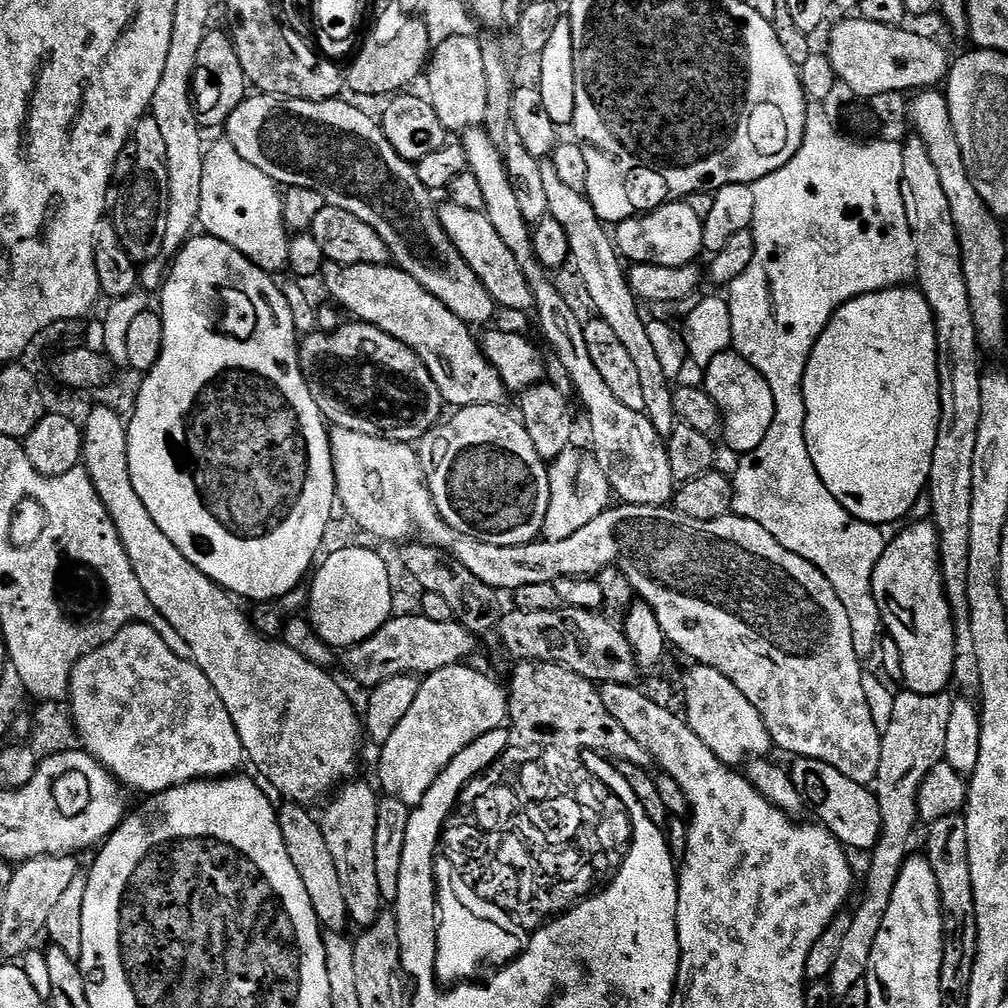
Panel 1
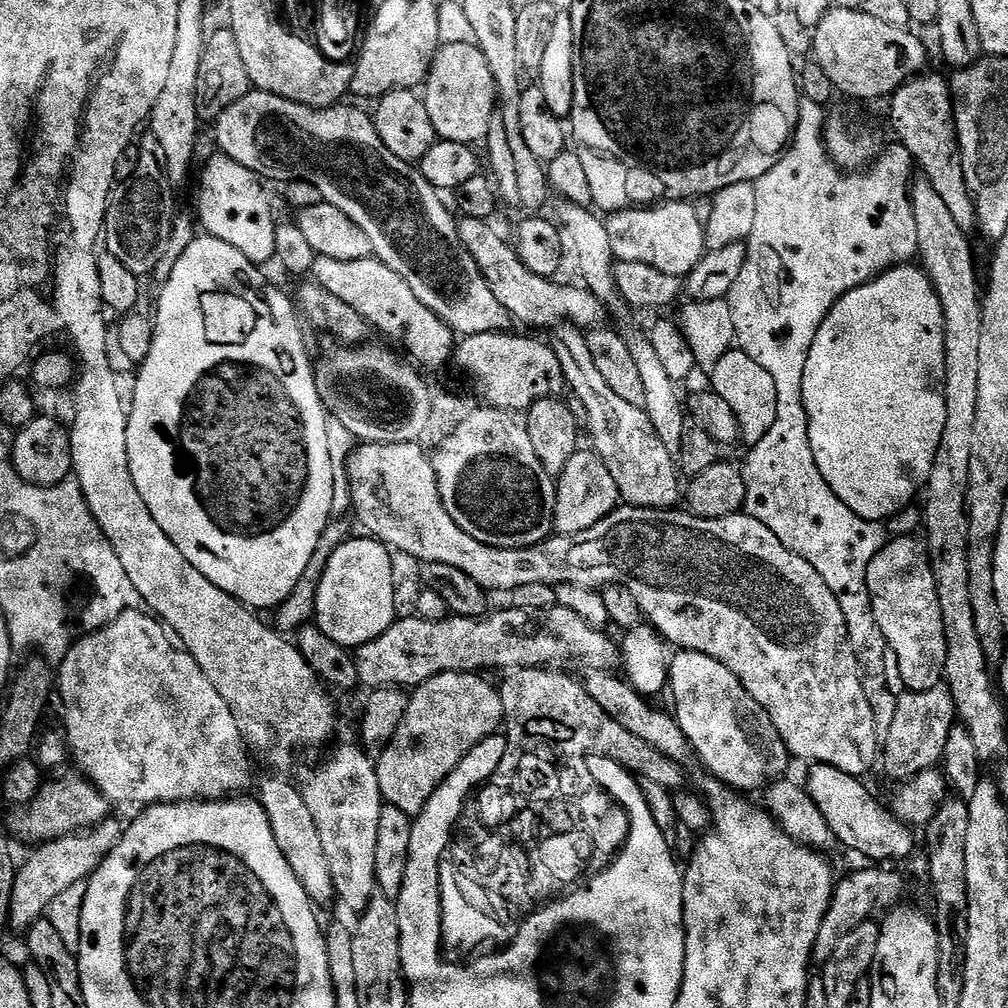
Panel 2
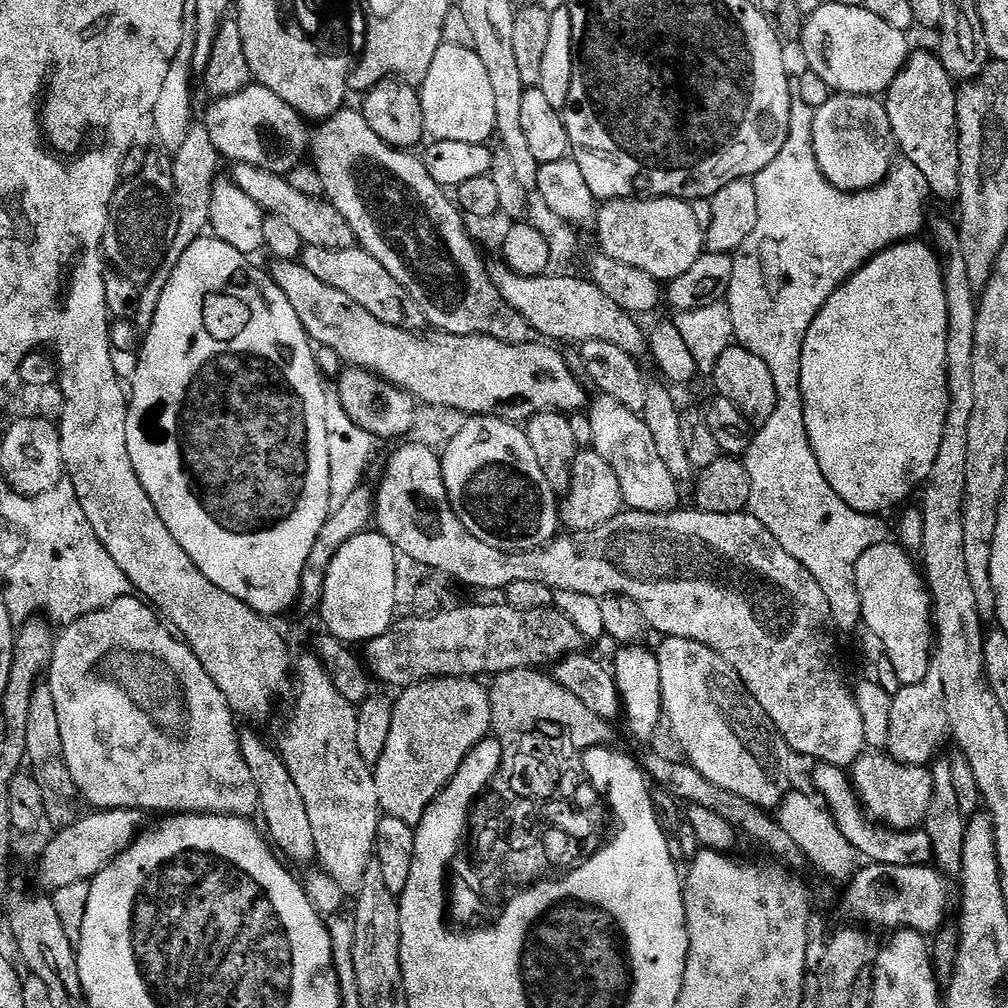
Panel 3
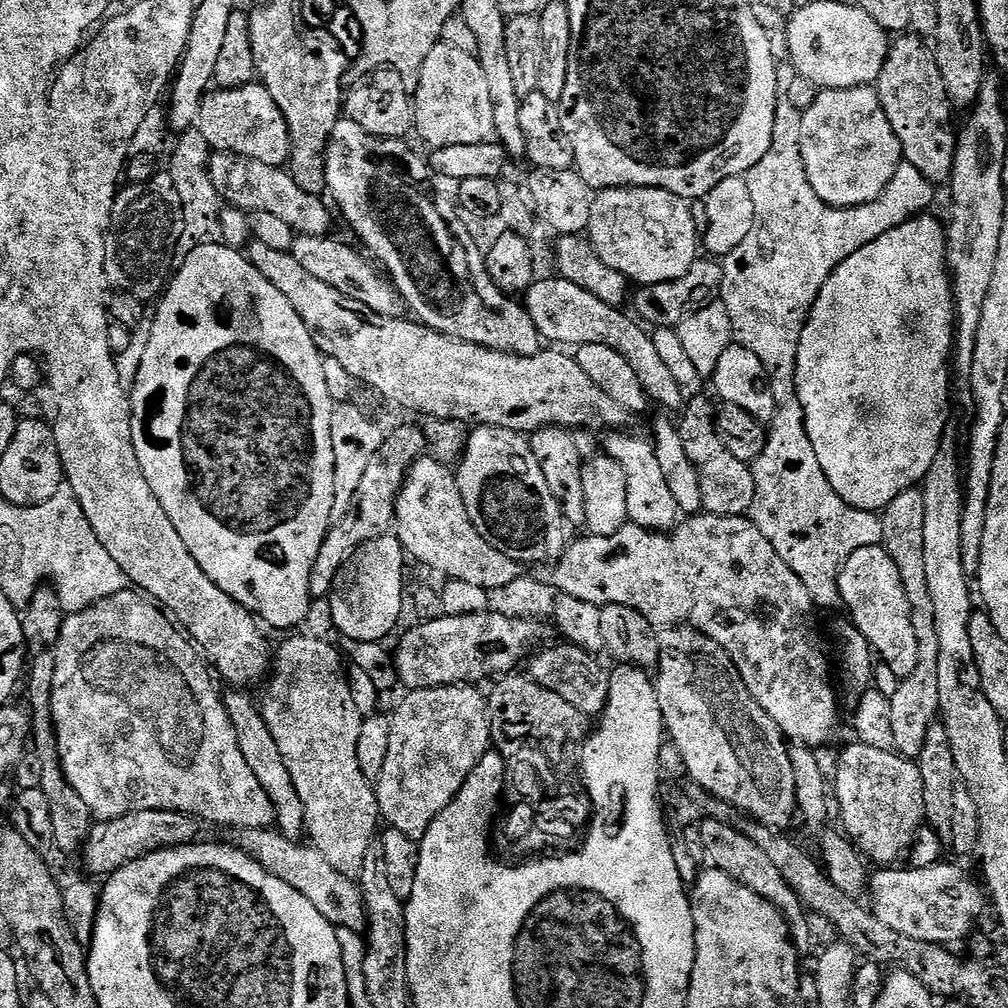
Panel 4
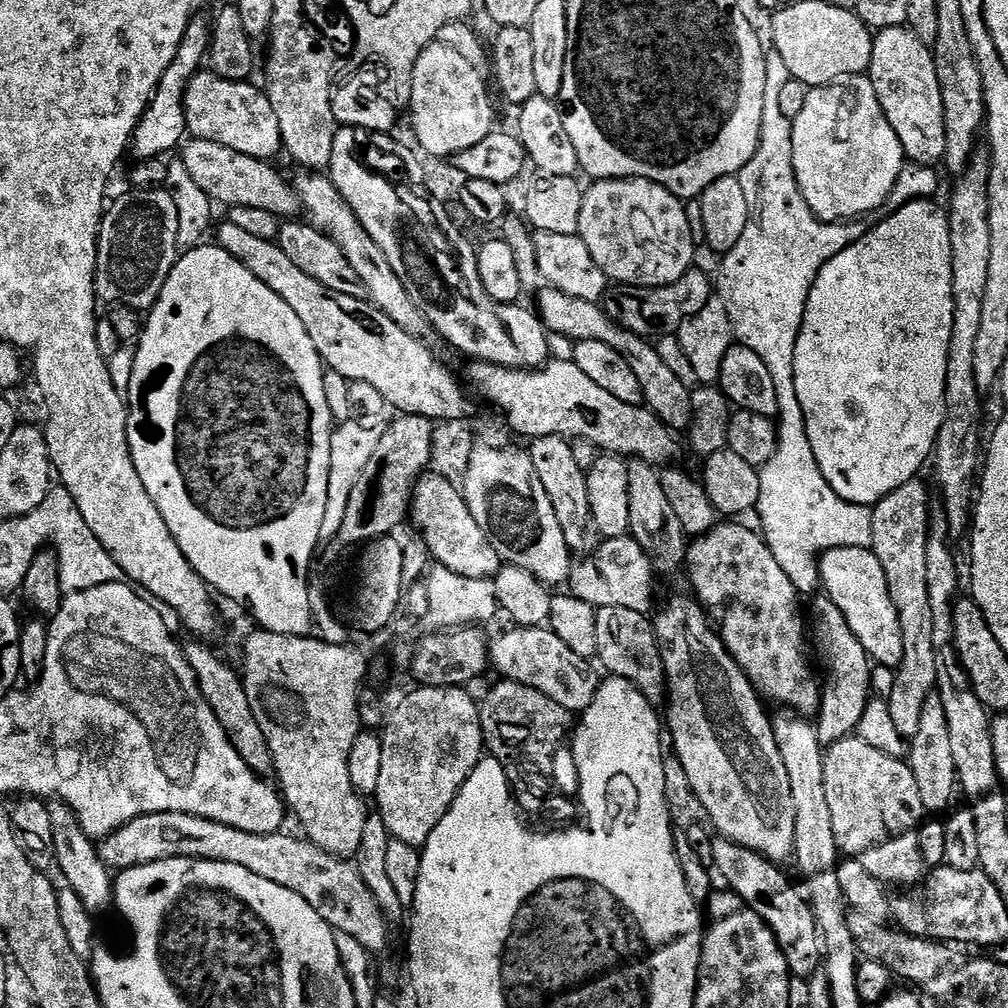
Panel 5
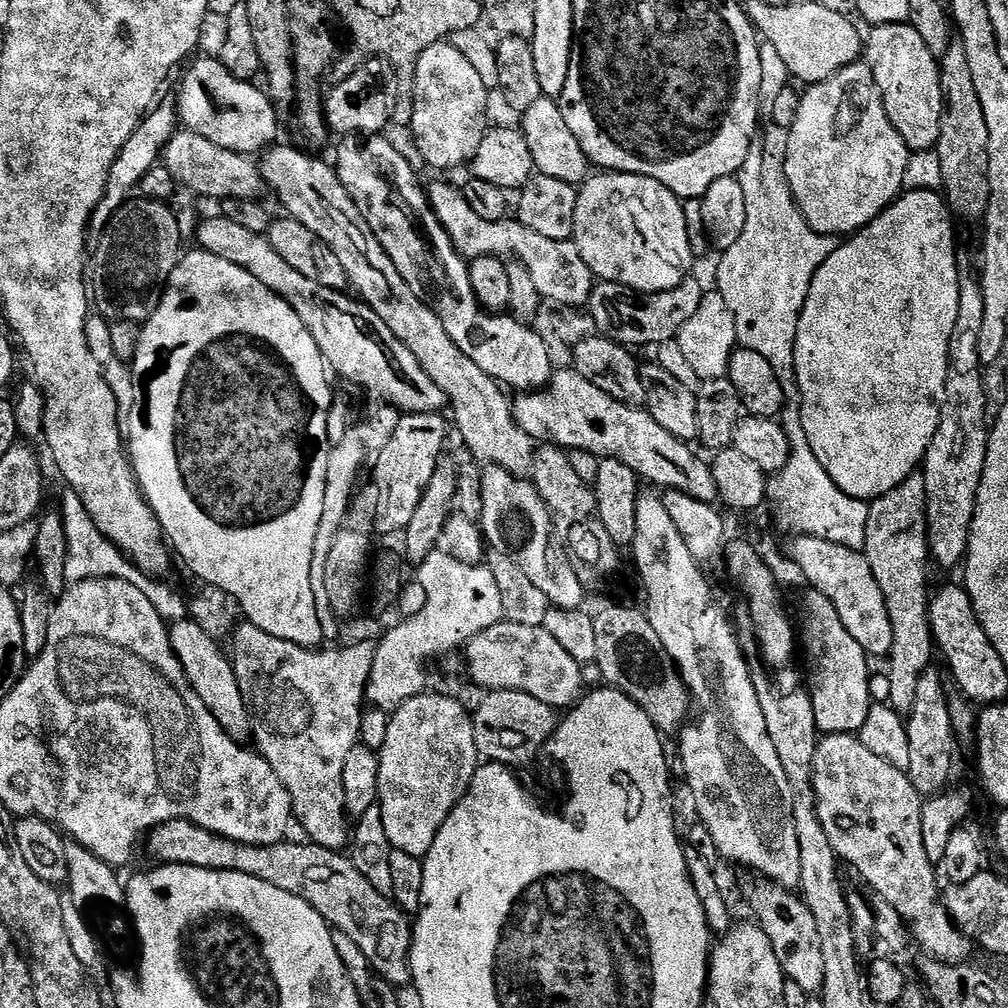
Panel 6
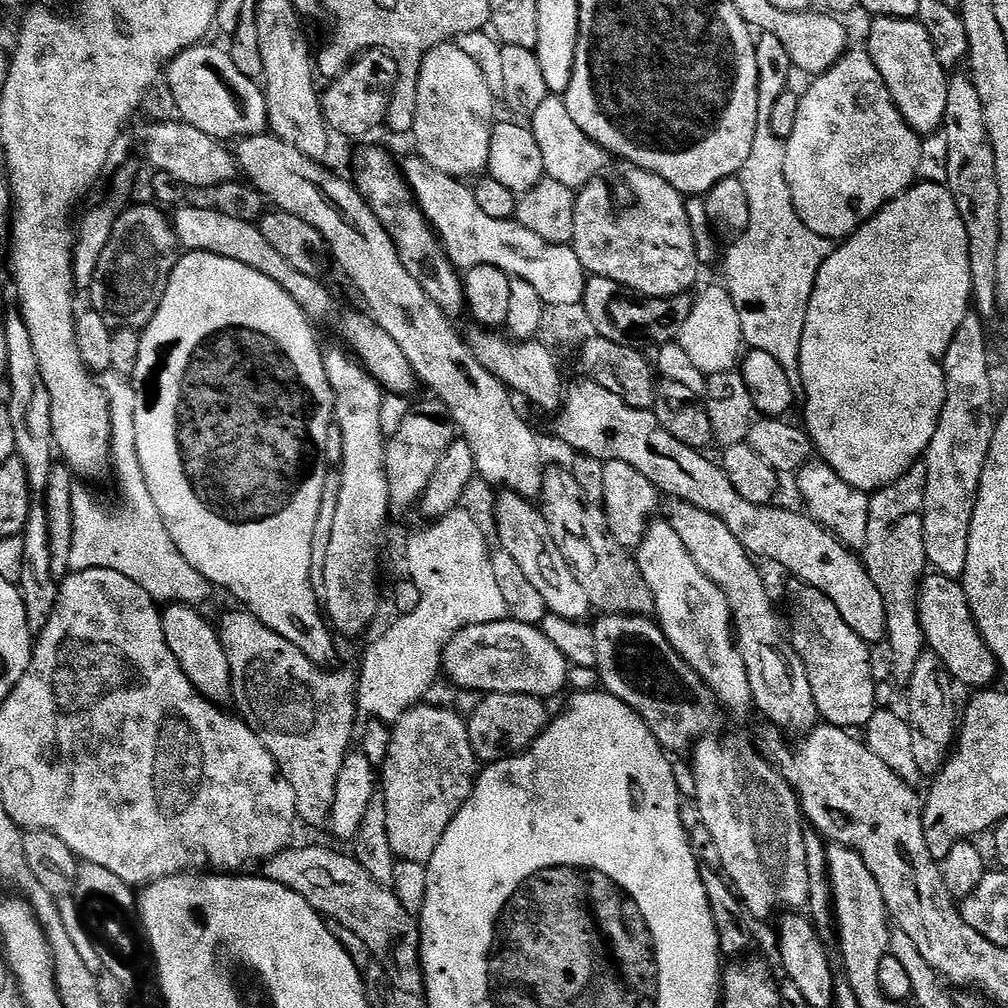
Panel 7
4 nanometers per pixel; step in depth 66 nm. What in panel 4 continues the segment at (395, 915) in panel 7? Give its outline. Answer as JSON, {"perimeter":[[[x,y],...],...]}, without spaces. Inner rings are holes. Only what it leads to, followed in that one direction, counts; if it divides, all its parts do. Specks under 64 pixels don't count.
{"perimeter":[[[138,810],[113,820],[100,820],[91,825],[83,840],[84,864],[94,875],[107,878],[148,852],[156,852],[159,848],[177,848],[199,841],[200,827],[202,824],[197,817],[170,810]],[[246,828],[237,831],[235,836],[235,847],[241,848],[247,856],[253,856],[270,874],[274,874],[274,878],[282,878],[286,886],[294,886],[294,890],[298,890],[302,898],[307,898],[322,918],[337,928],[349,928],[357,933],[365,927],[364,896],[360,893],[359,883],[353,877],[338,874],[338,870],[322,858],[319,850],[286,838],[272,828]]]}

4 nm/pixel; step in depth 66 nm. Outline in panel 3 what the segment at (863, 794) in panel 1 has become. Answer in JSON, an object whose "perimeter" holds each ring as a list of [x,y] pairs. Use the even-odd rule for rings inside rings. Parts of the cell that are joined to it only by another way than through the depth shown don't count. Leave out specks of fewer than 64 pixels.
{"perimeter":[[[817,763],[815,768],[816,773],[813,774],[812,780],[816,783],[817,790],[815,789],[815,791],[818,793],[819,799],[831,812],[834,822],[838,826],[838,830],[842,830],[846,842],[850,842],[850,846],[854,846],[865,861],[873,864],[889,864],[890,866],[928,866],[933,863],[930,834],[926,834],[922,830],[898,832],[887,826],[877,826],[861,808],[860,801],[856,799],[852,781],[845,769],[822,763]]]}

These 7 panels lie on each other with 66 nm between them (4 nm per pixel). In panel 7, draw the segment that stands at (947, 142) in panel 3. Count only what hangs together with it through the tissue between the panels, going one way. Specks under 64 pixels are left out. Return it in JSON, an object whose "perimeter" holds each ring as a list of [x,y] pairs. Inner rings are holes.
{"perimeter":[[[881,16],[871,22],[866,51],[892,95],[901,118],[921,137],[939,133],[946,114],[949,77],[936,58],[926,30],[916,18],[894,20],[891,16]]]}

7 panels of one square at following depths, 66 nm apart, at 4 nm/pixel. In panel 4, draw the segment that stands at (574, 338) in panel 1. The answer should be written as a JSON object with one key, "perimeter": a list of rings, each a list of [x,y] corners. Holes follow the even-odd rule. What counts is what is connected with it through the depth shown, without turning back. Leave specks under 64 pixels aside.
{"perimeter":[[[612,430],[607,433],[603,451],[618,466],[622,466],[622,474],[626,478],[626,510],[631,523],[639,528],[648,528],[652,532],[667,532],[676,527],[681,515],[678,502],[674,502],[674,493],[666,486],[666,478],[662,478],[662,465],[658,462],[658,454],[651,443],[648,444],[640,436],[631,436],[628,430]]]}

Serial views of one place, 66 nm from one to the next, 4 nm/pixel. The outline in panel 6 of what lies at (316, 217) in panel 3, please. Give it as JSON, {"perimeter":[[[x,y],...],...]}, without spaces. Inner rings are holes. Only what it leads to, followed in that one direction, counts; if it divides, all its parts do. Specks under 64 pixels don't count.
{"perimeter":[[[177,130],[164,148],[162,163],[170,170],[170,174],[174,174],[177,185],[200,198],[209,196],[210,199],[216,200],[215,202],[259,200],[265,195],[263,192],[266,192],[260,165],[251,155],[214,146],[214,142],[202,138],[202,134]]]}

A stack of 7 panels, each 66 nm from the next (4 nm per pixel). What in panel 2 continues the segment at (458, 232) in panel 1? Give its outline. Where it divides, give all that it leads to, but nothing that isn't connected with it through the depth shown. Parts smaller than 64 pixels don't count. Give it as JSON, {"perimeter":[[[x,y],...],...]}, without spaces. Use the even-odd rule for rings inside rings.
{"perimeter":[[[469,216],[463,217],[458,224],[466,250],[474,262],[478,262],[478,270],[482,270],[490,290],[494,290],[494,298],[502,302],[513,321],[520,323],[521,320],[532,328],[545,330],[561,322],[575,324],[581,330],[591,330],[605,323],[605,306],[594,293],[583,286],[575,288],[572,284],[555,284],[555,279],[534,274],[518,258],[515,247],[509,241],[507,244],[492,226],[491,223]]]}

